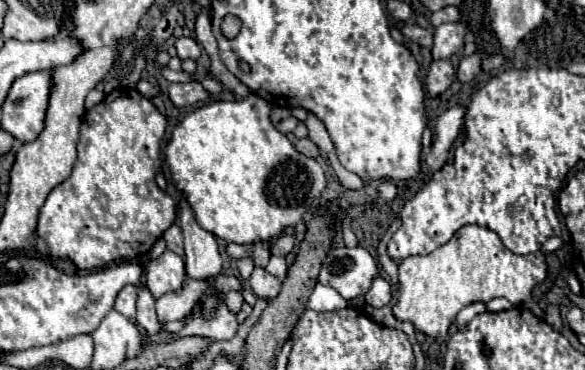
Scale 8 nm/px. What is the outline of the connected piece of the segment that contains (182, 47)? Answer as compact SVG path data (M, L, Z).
M175 39L177 55L181 59L199 59L201 57L201 45L195 39Z

